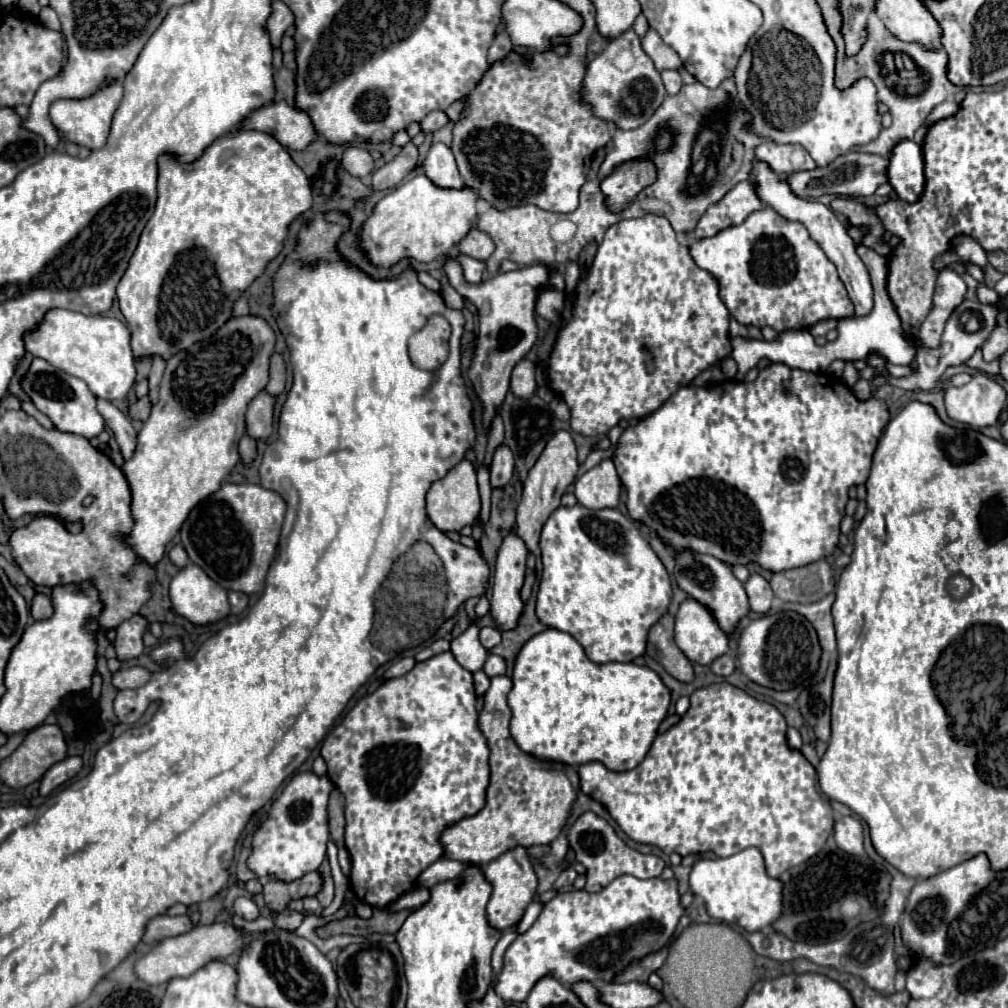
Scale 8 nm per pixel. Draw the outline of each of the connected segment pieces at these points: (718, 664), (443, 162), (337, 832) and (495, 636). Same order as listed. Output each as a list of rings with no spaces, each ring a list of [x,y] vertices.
[[[726,653],[726,655],[722,655],[722,657],[718,657],[712,665],[712,671],[716,673],[716,675],[722,675],[722,677],[728,677],[728,675],[732,675],[732,671],[736,669],[736,663],[734,663],[734,659]]]
[[[434,143],[424,159],[426,177],[442,189],[464,189],[464,181],[456,169],[454,155],[450,147],[442,143]]]
[[[334,789],[330,795],[328,815],[330,815],[330,839],[338,847],[344,847],[344,797],[338,789]]]
[[[482,627],[480,629],[480,641],[482,641],[482,645],[486,649],[492,649],[494,645],[498,645],[500,639],[502,637],[500,637],[500,631],[496,627]]]

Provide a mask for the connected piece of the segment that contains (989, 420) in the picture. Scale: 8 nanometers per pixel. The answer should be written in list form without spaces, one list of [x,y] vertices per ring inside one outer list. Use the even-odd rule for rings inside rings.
[[[976,375],[964,387],[948,387],[944,401],[950,419],[980,429],[998,423],[1006,407],[1006,391],[996,381]]]

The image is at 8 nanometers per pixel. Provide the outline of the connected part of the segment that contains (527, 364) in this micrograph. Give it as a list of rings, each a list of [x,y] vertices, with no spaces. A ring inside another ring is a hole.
[[[522,359],[514,371],[512,371],[512,381],[510,381],[510,389],[516,397],[528,399],[528,395],[532,395],[536,391],[536,381],[534,381],[534,363],[528,359]]]

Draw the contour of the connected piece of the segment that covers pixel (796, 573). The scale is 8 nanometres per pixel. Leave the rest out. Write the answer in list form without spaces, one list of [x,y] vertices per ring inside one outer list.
[[[826,561],[774,573],[770,579],[776,597],[792,603],[814,603],[834,591],[834,573]]]

